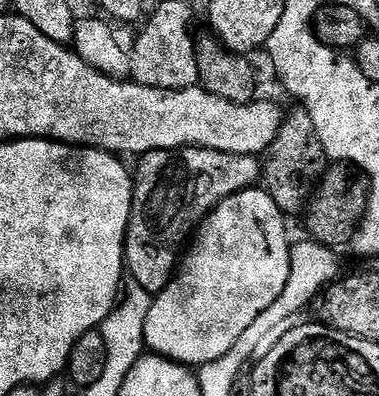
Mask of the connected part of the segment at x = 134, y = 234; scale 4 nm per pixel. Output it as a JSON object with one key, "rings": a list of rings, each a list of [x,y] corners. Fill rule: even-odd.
{"rings":[[[185,146],[182,150],[156,150],[140,155],[138,162],[141,163],[138,164],[137,170],[135,166],[129,230],[125,233],[125,270],[128,277],[139,284],[139,288],[156,296],[162,294],[173,279],[183,247],[194,237],[197,227],[204,222],[206,216],[224,198],[256,187],[262,181],[263,166],[251,154],[228,154],[204,150],[198,146]]]}

